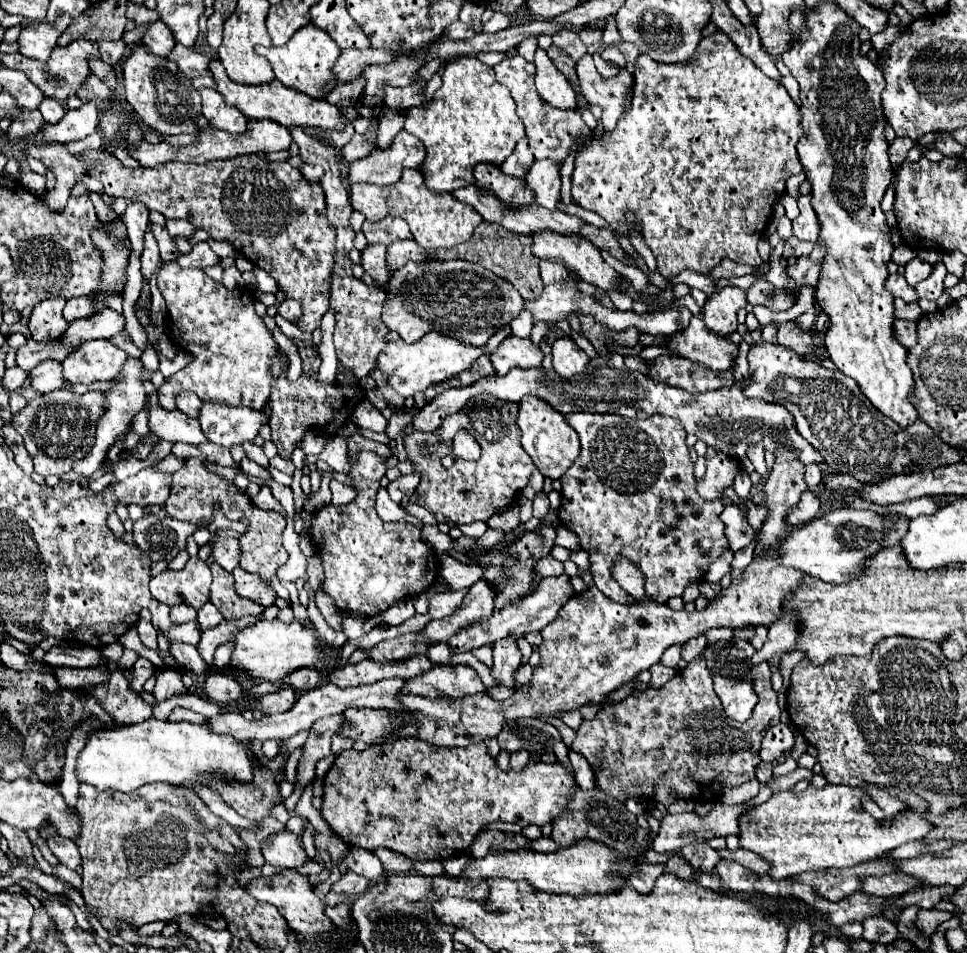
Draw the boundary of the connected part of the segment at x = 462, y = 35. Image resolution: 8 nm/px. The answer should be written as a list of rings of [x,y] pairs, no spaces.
[[[454,22],[454,24],[450,24],[450,28],[446,28],[446,36],[454,38],[454,40],[466,40],[474,34],[476,34],[474,28],[468,24],[462,24],[462,22]]]

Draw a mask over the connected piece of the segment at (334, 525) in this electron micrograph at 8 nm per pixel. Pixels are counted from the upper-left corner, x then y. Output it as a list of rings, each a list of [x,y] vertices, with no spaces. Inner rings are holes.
[[[358,452],[354,460],[350,460],[350,476],[356,480],[356,498],[344,506],[324,506],[320,512],[312,516],[310,536],[314,540],[316,552],[324,564],[324,582],[322,590],[332,596],[340,610],[350,610],[350,614],[374,616],[384,612],[388,606],[402,598],[412,598],[428,590],[436,580],[436,556],[422,542],[420,528],[408,522],[382,522],[374,512],[374,496],[380,488],[380,480],[386,474],[386,458],[376,452]]]

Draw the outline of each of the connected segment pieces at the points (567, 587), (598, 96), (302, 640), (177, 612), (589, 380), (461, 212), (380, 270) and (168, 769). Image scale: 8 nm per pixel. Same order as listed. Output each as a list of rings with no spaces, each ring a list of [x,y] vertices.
[[[560,574],[560,576],[542,578],[540,584],[532,590],[532,594],[528,594],[522,602],[518,602],[516,606],[504,608],[498,614],[492,614],[488,620],[476,622],[476,624],[460,630],[456,636],[452,636],[448,640],[448,644],[452,646],[454,652],[472,652],[472,650],[476,650],[476,648],[480,648],[484,644],[490,644],[490,642],[496,642],[496,640],[502,640],[502,638],[508,638],[508,636],[524,638],[530,632],[538,632],[538,630],[542,630],[546,624],[550,624],[558,616],[558,610],[568,600],[568,592],[570,594],[574,592],[572,590],[572,582],[570,582],[568,576]]]
[[[586,54],[576,64],[576,74],[578,74],[584,98],[590,104],[602,106],[604,130],[612,132],[616,122],[622,118],[622,112],[630,106],[628,94],[632,88],[632,76],[628,74],[628,70],[624,70],[614,78],[602,78],[596,72],[596,66],[590,54]]]
[[[280,620],[272,622],[256,622],[254,626],[246,626],[234,634],[234,652],[226,666],[226,672],[242,672],[252,680],[270,680],[280,682],[290,672],[302,666],[314,666],[324,658],[322,644],[314,636],[314,626],[302,626],[298,620],[292,624],[284,624]]]
[[[180,604],[178,608],[172,608],[170,612],[170,618],[174,624],[184,624],[184,622],[190,622],[190,620],[196,620],[196,614],[198,610],[186,606],[186,604]]]
[[[614,354],[610,358],[596,356],[592,362],[586,366],[584,374],[572,376],[570,380],[562,380],[554,370],[544,370],[540,368],[530,368],[530,370],[520,370],[514,368],[506,376],[486,376],[484,380],[478,380],[472,386],[466,388],[452,388],[442,394],[438,394],[432,402],[428,402],[424,408],[420,408],[414,414],[412,420],[412,430],[414,432],[434,432],[440,424],[442,418],[448,416],[450,412],[458,412],[468,404],[468,400],[476,394],[492,394],[498,400],[508,400],[508,402],[520,402],[526,396],[536,396],[546,400],[550,406],[554,406],[558,412],[568,414],[568,412],[594,412],[594,414],[620,414],[626,418],[648,418],[654,414],[664,414],[676,418],[688,434],[694,434],[698,440],[704,440],[708,448],[714,448],[716,452],[724,452],[734,458],[744,458],[746,450],[750,444],[756,444],[764,436],[770,436],[774,442],[780,442],[778,436],[784,438],[790,448],[794,448],[796,458],[802,464],[818,464],[822,466],[824,460],[816,452],[814,446],[810,446],[800,432],[796,430],[794,416],[776,402],[766,402],[766,400],[754,400],[744,396],[744,388],[750,384],[750,376],[746,376],[740,382],[734,382],[730,388],[724,390],[712,390],[704,394],[690,394],[682,388],[654,382],[642,372],[632,372],[624,366],[624,356]]]
[[[412,168],[404,170],[402,178],[390,186],[378,188],[378,186],[370,186],[370,184],[352,184],[350,202],[352,202],[354,210],[362,212],[366,216],[366,220],[372,220],[372,222],[382,220],[386,214],[404,218],[410,226],[414,240],[426,250],[452,248],[460,242],[470,240],[474,228],[482,222],[482,216],[470,204],[456,200],[450,192],[444,192],[442,196],[434,196],[434,192],[430,192],[424,186],[422,174]]]
[[[374,246],[374,248],[364,248],[362,250],[362,268],[382,288],[386,288],[386,284],[392,278],[392,270],[386,264],[386,248],[382,248],[382,246]]]
[[[152,718],[140,724],[92,732],[78,756],[76,776],[80,782],[92,784],[98,790],[112,788],[120,792],[134,792],[150,782],[168,782],[176,786],[190,782],[192,786],[198,786],[198,776],[204,772],[218,774],[224,782],[252,782],[254,770],[260,766],[262,762],[248,742],[216,734],[206,724]]]

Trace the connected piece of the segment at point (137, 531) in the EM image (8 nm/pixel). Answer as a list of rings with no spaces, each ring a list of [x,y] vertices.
[[[146,516],[134,522],[134,542],[152,562],[172,560],[186,550],[188,538],[194,534],[194,524],[174,520],[170,516]]]

